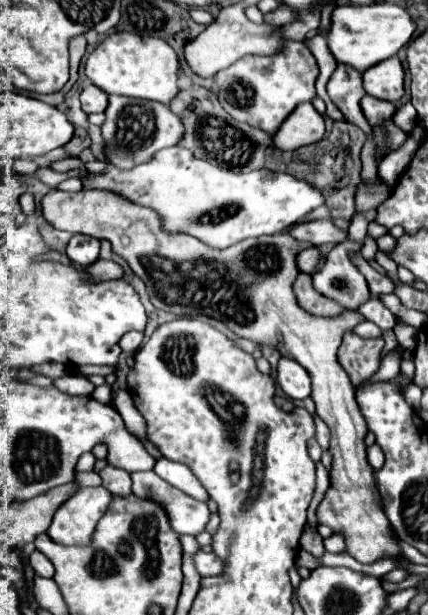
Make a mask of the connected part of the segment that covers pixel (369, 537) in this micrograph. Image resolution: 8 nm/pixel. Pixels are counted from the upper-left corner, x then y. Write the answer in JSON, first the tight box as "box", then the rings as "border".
{"box":[42,190,404,564],"border":[[[52,190],[42,200],[44,218],[58,230],[68,230],[72,234],[86,234],[94,236],[98,240],[108,240],[112,244],[112,250],[122,256],[130,270],[142,278],[142,282],[148,288],[150,302],[164,312],[172,312],[178,316],[208,316],[224,322],[236,336],[252,340],[258,346],[276,348],[282,358],[290,358],[300,362],[306,372],[312,378],[312,400],[316,404],[316,414],[326,422],[330,428],[330,446],[328,452],[332,454],[332,468],[330,468],[330,488],[326,490],[324,500],[318,506],[318,522],[330,526],[336,534],[344,536],[346,552],[356,558],[362,564],[372,564],[382,558],[392,560],[404,560],[402,548],[398,544],[398,536],[390,522],[384,516],[382,510],[382,496],[378,494],[376,482],[374,482],[374,468],[370,466],[366,458],[366,422],[358,410],[358,404],[354,400],[354,386],[350,378],[344,374],[344,368],[338,364],[336,352],[342,342],[342,334],[350,328],[354,328],[358,322],[364,320],[360,312],[344,310],[336,318],[324,318],[314,316],[298,306],[294,300],[292,284],[298,276],[298,268],[294,264],[294,254],[298,254],[304,248],[310,248],[306,242],[298,242],[288,234],[274,234],[274,236],[260,236],[260,238],[246,238],[234,246],[228,248],[214,248],[206,246],[200,238],[192,238],[190,234],[178,234],[162,230],[162,218],[154,214],[154,210],[138,206],[134,202],[128,202],[126,198],[112,194],[108,190],[80,190],[80,192],[62,192]]]}

